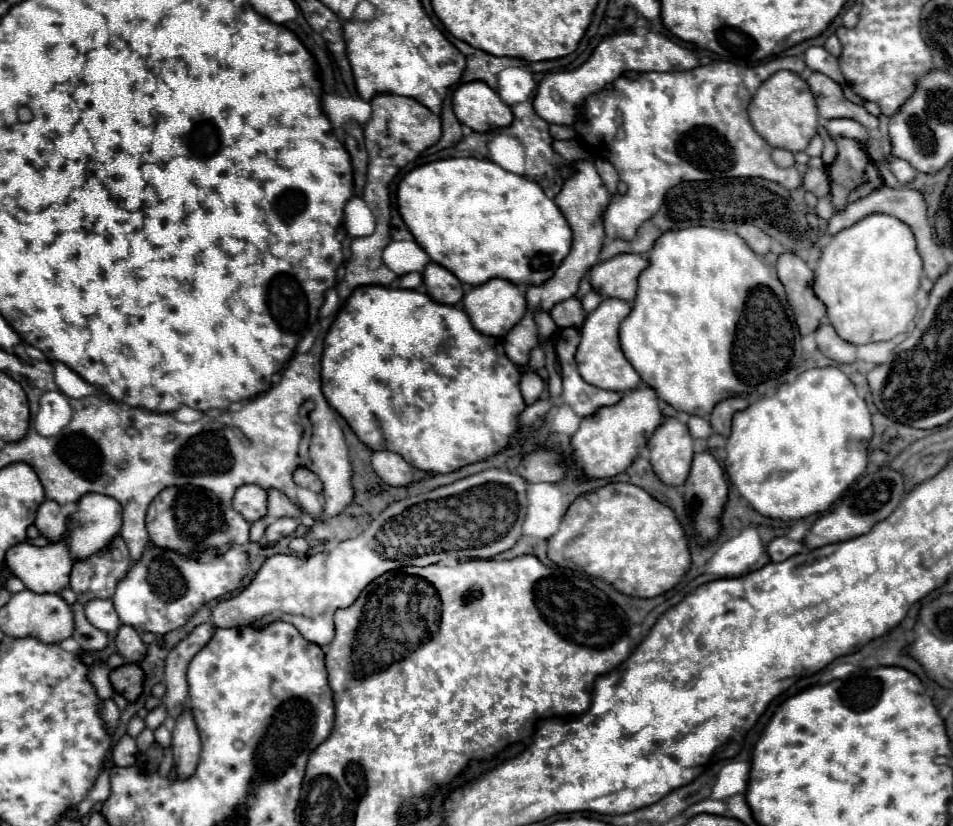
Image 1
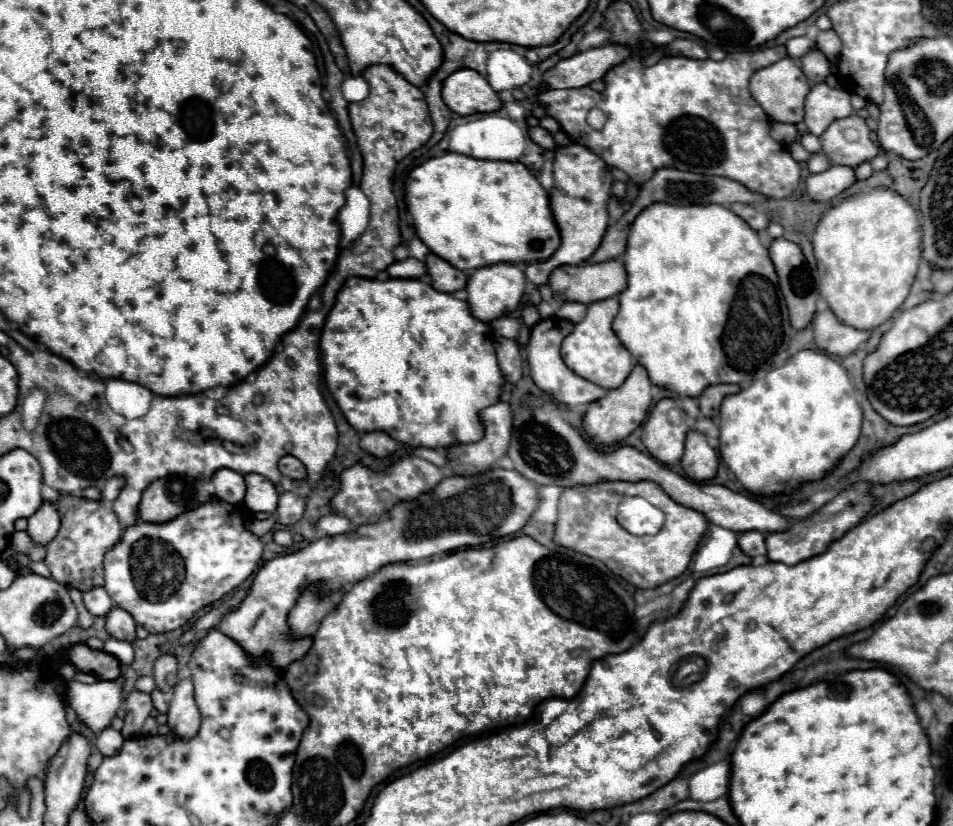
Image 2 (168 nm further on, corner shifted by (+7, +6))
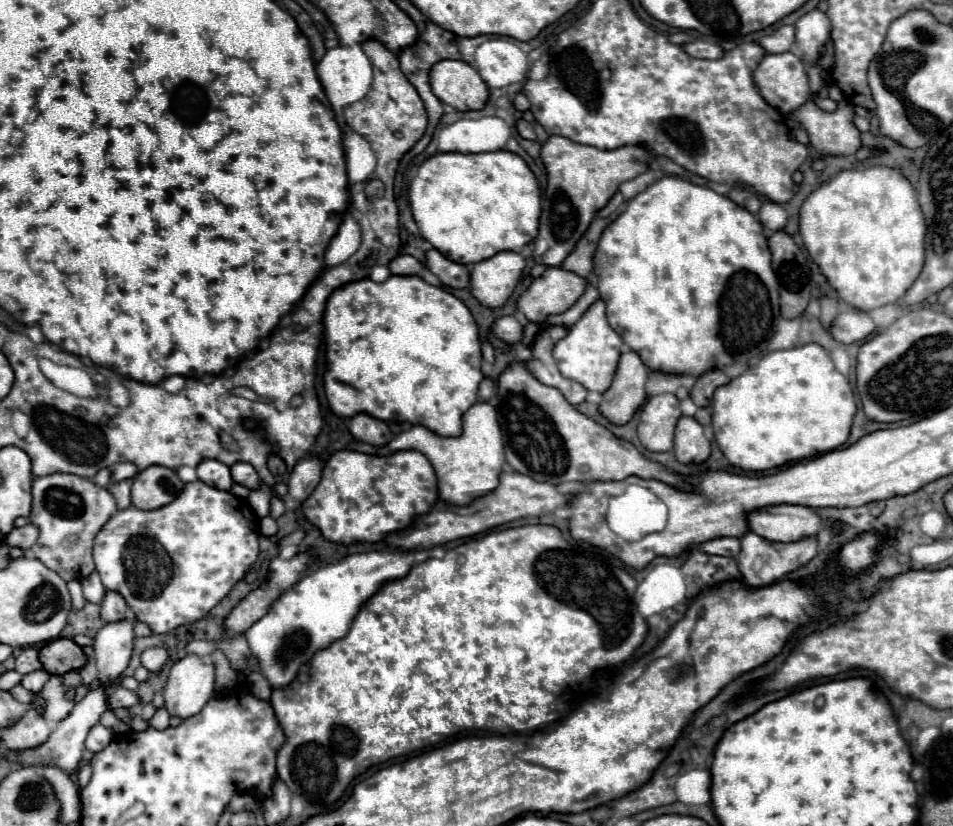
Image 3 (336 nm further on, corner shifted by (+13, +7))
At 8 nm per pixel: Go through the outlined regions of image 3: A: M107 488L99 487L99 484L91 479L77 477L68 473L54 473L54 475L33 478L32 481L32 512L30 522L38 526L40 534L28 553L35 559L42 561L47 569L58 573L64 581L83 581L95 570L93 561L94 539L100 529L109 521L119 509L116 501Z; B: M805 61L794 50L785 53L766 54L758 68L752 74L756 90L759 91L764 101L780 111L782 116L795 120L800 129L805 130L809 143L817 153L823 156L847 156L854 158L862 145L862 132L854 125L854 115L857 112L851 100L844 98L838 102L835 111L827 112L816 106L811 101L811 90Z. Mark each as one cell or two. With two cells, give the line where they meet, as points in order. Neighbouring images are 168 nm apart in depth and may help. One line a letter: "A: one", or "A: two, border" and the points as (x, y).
A: one
B: two, border (810, 100), (807, 100), (800, 107), (790, 112), (786, 117)

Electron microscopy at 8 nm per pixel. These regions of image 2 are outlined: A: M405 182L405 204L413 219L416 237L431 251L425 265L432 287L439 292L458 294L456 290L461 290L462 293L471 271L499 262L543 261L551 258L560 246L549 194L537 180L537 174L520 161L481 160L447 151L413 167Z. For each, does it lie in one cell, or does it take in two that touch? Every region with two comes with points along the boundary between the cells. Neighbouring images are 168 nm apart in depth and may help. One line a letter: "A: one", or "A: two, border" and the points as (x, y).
A: two, border (431, 253), (439, 255), (458, 269), (468, 272)

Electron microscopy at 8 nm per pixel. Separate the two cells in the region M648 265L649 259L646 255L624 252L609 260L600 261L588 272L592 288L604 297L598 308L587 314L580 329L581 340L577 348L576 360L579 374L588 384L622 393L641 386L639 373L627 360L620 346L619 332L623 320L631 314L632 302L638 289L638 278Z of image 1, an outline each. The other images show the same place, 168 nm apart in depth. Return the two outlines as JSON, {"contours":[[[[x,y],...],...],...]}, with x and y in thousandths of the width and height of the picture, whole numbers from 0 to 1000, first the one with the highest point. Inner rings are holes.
{"contours":[[[[655,305],[622,322],[617,329],[617,337],[621,349],[633,360],[663,367],[669,350],[669,337],[680,321],[678,309]]],[[[634,360],[627,373],[616,380],[612,396],[609,398],[610,412],[605,421],[604,436],[608,453],[617,465],[653,476],[661,475],[673,467],[671,452],[658,436],[651,419],[651,395],[654,387],[662,380],[662,375],[663,367],[657,363]]]]}

